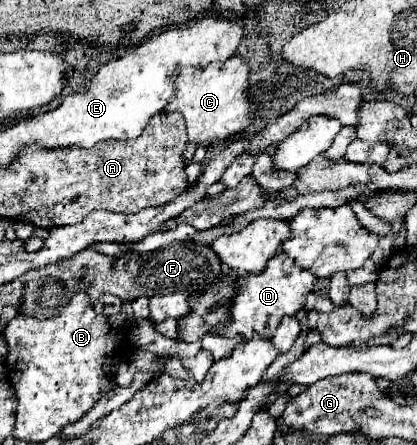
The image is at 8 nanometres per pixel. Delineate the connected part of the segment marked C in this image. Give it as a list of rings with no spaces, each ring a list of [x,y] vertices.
[[[231,57],[229,61],[215,61],[205,69],[183,67],[175,79],[177,95],[165,107],[165,113],[181,113],[185,119],[189,143],[193,145],[213,145],[215,141],[227,141],[231,135],[243,131],[253,119],[255,105],[249,101],[247,85],[249,67],[241,57]]]

